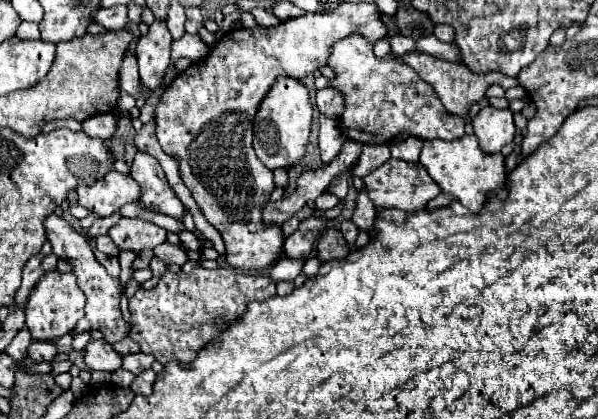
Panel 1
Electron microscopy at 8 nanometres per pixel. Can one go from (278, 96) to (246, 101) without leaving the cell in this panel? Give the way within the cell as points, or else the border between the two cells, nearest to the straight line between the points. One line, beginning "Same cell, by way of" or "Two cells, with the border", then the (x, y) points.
Two cells, with the border (253, 128), (258, 105), (261, 105), (266, 93), (269, 93), (273, 84), (280, 77), (294, 78), (301, 81)

